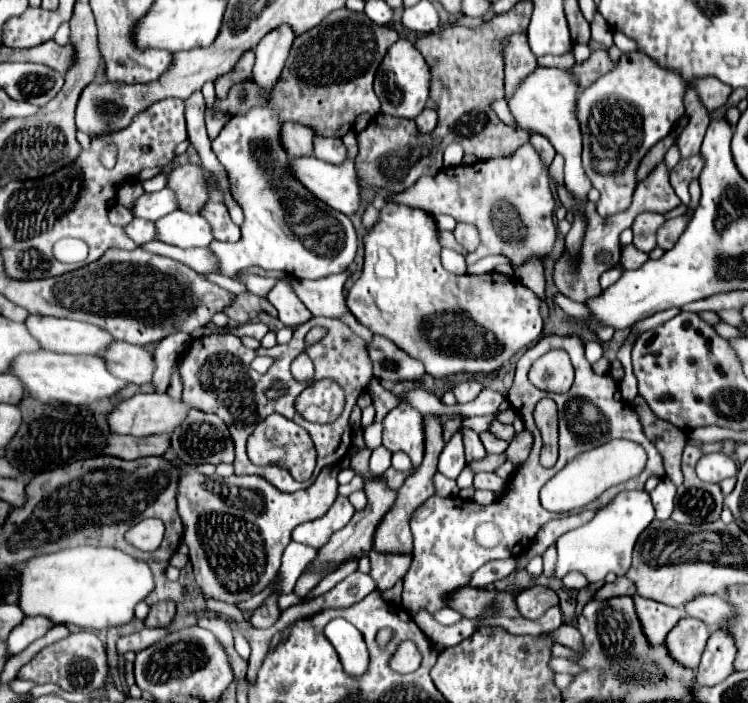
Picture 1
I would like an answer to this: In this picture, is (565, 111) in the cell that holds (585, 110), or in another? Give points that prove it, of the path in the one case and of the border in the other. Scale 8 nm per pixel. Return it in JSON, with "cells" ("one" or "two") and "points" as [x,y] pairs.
{"cells":"two","points":[[580,92],[576,102],[576,118],[580,123],[583,140],[581,161],[584,172],[590,179],[593,187]]}

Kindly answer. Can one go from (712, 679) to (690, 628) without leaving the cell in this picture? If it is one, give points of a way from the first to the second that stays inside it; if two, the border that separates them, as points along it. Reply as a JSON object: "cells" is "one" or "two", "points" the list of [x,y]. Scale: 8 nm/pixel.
{"cells":"two","points":[[695,671],[698,669],[702,654],[704,653],[704,648],[706,647],[707,641],[710,639],[710,636],[713,634],[714,629]]}

